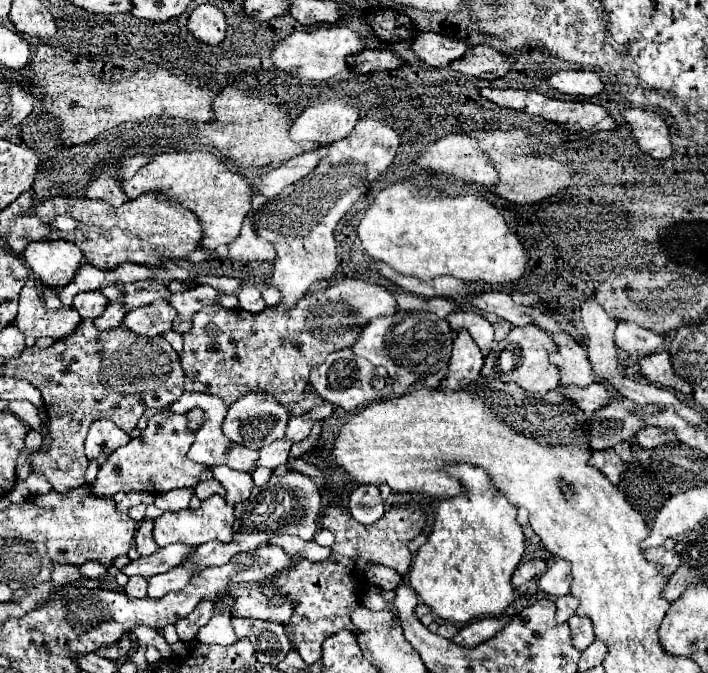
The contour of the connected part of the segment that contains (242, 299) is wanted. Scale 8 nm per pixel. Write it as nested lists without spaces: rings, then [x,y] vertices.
[[[244,284],[244,286],[238,290],[236,296],[238,296],[240,308],[246,310],[246,312],[258,314],[258,312],[262,312],[262,310],[266,308],[266,302],[264,302],[264,298],[262,298],[262,294],[260,294],[260,290],[258,290],[256,286]]]

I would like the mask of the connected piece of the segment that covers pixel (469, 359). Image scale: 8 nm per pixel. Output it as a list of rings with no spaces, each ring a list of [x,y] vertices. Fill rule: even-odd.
[[[466,330],[458,332],[450,362],[448,362],[448,374],[440,382],[440,388],[442,390],[446,388],[464,390],[466,386],[476,382],[482,366],[484,366],[484,356],[480,348],[476,346],[476,342],[472,340],[472,336]]]

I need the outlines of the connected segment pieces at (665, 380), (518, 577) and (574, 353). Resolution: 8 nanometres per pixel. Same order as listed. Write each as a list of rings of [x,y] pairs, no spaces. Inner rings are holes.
[[[658,350],[654,354],[640,358],[638,366],[640,366],[640,374],[658,386],[672,388],[672,390],[682,392],[682,394],[692,392],[692,386],[674,374],[672,364],[670,364],[670,356],[666,350]]]
[[[538,558],[522,562],[520,566],[516,568],[514,576],[512,576],[512,586],[518,588],[518,586],[522,586],[524,582],[528,582],[534,577],[540,577],[547,568],[547,562]]]
[[[548,332],[552,342],[556,344],[556,354],[552,354],[552,364],[560,368],[560,382],[562,384],[576,384],[576,386],[588,386],[596,382],[594,370],[590,366],[590,360],[586,358],[586,350],[576,344],[576,340],[564,332],[552,334]]]

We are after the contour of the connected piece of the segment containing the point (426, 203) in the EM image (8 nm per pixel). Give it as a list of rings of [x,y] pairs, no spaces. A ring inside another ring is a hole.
[[[418,180],[396,182],[376,194],[358,224],[358,236],[370,258],[420,280],[450,274],[492,286],[516,282],[526,274],[520,240],[510,232],[504,216],[478,192],[450,198]]]

